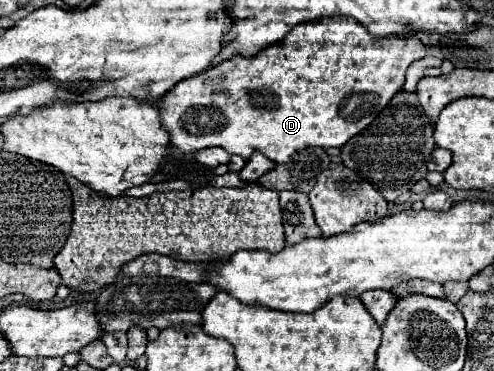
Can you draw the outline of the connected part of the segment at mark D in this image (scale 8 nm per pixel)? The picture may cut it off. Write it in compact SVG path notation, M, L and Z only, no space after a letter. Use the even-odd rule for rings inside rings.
M319 17L319 21L295 25L283 41L263 49L257 57L233 57L223 65L181 81L159 99L157 109L171 137L171 145L183 153L195 153L203 147L223 147L245 161L253 151L261 151L275 163L287 163L293 153L307 147L343 147L389 105L391 97L405 83L407 67L423 57L425 45L415 33L407 37L391 35L373 39L367 29L351 17Z

